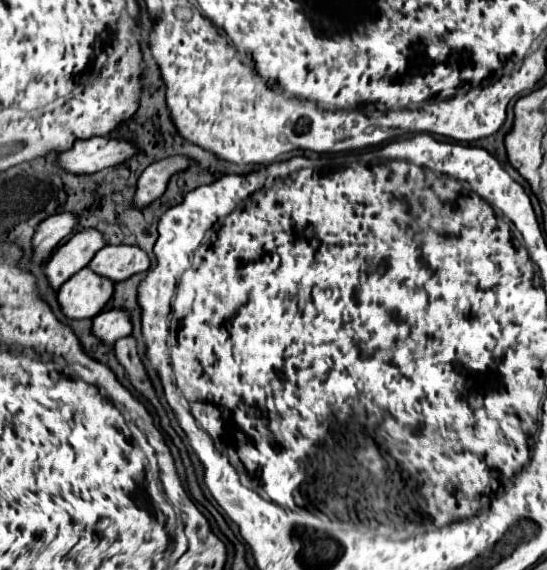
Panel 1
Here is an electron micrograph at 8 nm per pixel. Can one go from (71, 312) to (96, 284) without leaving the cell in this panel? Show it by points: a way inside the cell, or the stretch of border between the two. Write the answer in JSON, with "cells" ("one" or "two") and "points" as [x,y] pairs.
{"cells":"one","points":[[81,297]]}

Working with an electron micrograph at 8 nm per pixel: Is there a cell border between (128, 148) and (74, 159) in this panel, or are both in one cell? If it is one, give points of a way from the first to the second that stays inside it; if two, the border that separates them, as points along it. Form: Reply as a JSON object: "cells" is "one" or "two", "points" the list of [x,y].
{"cells":"one","points":[[85,158]]}

